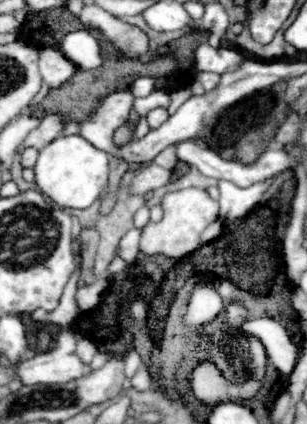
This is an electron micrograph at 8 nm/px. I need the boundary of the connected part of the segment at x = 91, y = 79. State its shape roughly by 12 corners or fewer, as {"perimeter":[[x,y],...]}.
{"perimeter":[[104,56],[100,68],[78,70],[50,90],[30,114],[78,122],[110,92],[140,76],[176,70],[174,56],[150,62]]}

